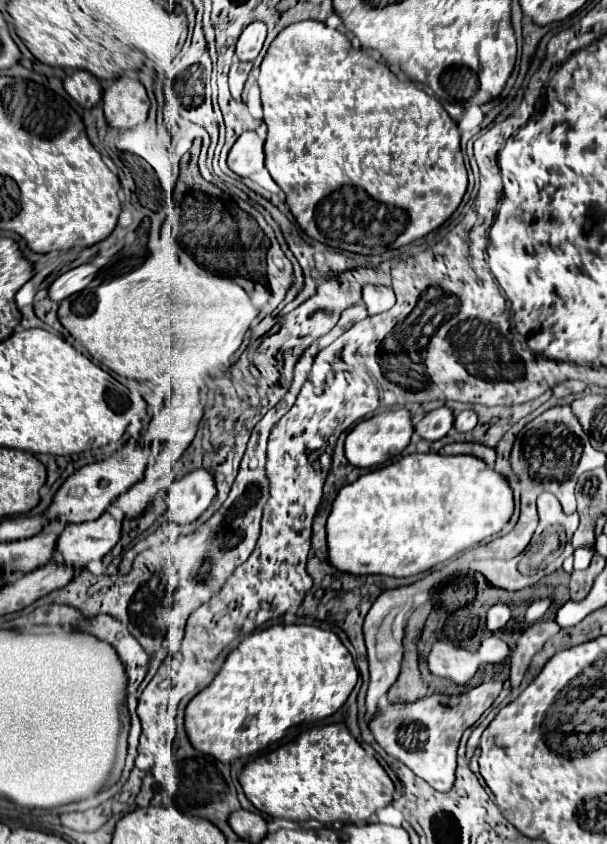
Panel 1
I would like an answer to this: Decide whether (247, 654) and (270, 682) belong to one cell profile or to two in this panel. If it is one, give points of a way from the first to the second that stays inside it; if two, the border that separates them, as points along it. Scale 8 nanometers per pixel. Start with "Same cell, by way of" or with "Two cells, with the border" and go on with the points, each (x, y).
Same cell, by way of (260, 656), (275, 676)

